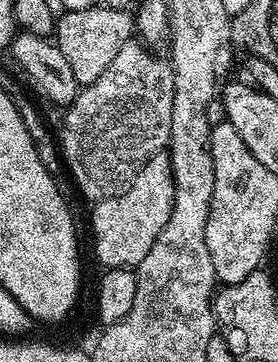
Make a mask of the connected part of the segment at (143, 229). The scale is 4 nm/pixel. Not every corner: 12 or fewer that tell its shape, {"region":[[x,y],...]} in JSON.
{"region":[[167,154],[92,211],[101,268],[135,269],[174,209]]}

